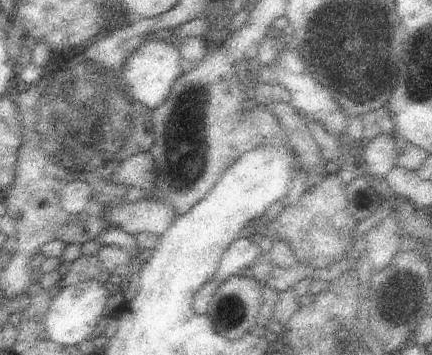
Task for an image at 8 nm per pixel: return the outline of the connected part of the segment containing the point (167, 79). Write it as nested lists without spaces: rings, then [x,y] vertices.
[[[146,39],[132,52],[123,67],[123,82],[133,101],[150,111],[159,108],[170,95],[174,82],[181,76],[181,57],[179,48],[170,41]]]

